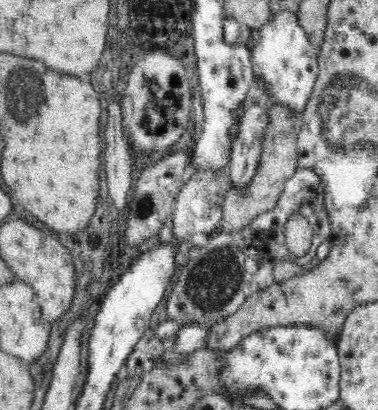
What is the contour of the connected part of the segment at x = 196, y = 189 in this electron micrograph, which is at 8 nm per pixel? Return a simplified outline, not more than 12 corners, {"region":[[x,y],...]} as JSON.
{"region":[[228,170],[189,173],[172,211],[173,237],[189,243],[222,219]]}

